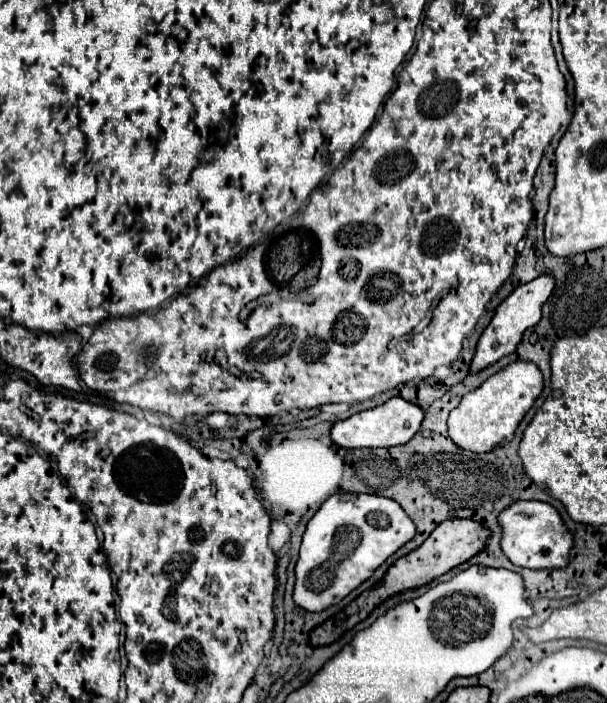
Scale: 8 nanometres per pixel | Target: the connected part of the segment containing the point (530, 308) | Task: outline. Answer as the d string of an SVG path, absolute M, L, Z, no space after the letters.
M540 276L528 284L522 284L518 286L496 310L492 322L488 324L488 328L482 332L480 340L478 340L478 346L476 346L476 354L474 354L474 360L472 360L472 366L470 366L470 372L476 372L476 370L482 370L490 364L494 364L496 360L500 360L502 356L506 354L512 354L518 346L518 342L522 340L522 332L526 328L532 328L538 324L540 316L542 316L542 304L548 300L550 292L554 290L554 278L552 276Z

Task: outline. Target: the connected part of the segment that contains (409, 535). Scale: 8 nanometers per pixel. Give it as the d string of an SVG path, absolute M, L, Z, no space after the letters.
M334 494L310 518L296 564L294 602L308 612L322 612L338 604L396 550L416 536L416 526L390 498L374 494Z

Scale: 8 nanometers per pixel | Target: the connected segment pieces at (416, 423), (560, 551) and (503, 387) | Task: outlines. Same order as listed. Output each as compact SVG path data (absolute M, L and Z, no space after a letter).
M390 398L382 406L358 412L346 420L340 420L332 426L332 440L342 448L388 448L406 444L420 428L424 412L420 406L404 400L404 398Z
M536 500L514 502L508 510L504 510L504 514L500 514L500 526L504 530L502 548L512 564L522 566L522 568L566 568L568 566L574 538L572 538L572 532L566 528L562 516L558 514L558 510L552 508L550 504L536 502Z
M516 360L490 376L480 388L468 392L450 412L448 434L456 446L470 452L490 452L502 442L510 442L524 414L532 408L544 388L542 372L534 362Z

